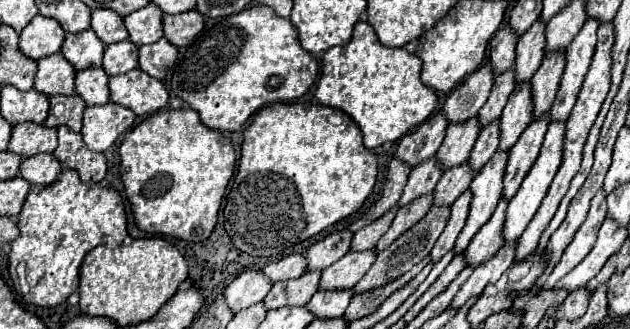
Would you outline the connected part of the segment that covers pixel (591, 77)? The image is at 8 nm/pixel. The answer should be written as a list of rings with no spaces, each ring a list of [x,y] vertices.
[[[600,26],[598,28],[598,44],[596,44],[596,52],[594,52],[592,64],[588,68],[588,74],[584,78],[582,90],[578,94],[578,102],[576,102],[574,110],[572,110],[570,118],[566,120],[566,136],[564,136],[562,164],[560,164],[560,168],[558,168],[558,172],[556,172],[556,176],[552,180],[552,186],[548,188],[548,194],[544,196],[544,200],[542,200],[536,216],[532,218],[532,222],[528,224],[528,228],[524,230],[522,238],[516,244],[516,258],[514,258],[514,262],[522,262],[526,256],[534,254],[534,246],[538,244],[540,234],[548,226],[550,218],[556,214],[556,208],[558,208],[560,200],[564,198],[564,194],[566,194],[566,190],[570,186],[570,180],[578,172],[578,166],[580,166],[580,160],[582,160],[582,146],[584,146],[584,142],[588,138],[588,132],[590,132],[590,128],[592,128],[592,124],[594,124],[594,120],[596,120],[596,116],[600,112],[600,106],[602,106],[602,102],[604,102],[604,98],[606,98],[606,94],[610,90],[610,46],[612,46],[612,42],[614,42],[614,30],[610,30],[610,26]]]

